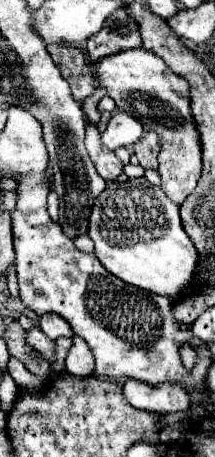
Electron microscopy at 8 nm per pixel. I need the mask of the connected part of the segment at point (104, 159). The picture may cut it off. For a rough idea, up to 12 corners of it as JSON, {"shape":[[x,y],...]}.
{"shape":[[86,124],[86,150],[104,180],[124,164],[100,142],[98,126]]}

